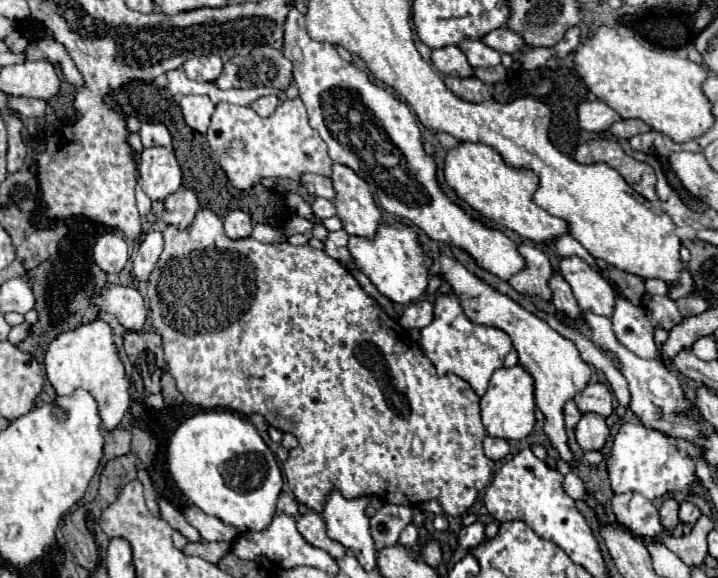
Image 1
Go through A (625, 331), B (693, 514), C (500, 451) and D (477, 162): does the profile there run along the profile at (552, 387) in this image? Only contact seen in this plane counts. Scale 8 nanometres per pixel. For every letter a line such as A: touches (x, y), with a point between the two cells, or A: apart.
A: apart
B: apart
C: apart
D: apart

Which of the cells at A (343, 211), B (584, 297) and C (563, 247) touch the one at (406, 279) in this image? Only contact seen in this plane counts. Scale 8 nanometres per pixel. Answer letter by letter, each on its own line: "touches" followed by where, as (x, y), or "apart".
A: touches (368, 238)
B: apart
C: apart

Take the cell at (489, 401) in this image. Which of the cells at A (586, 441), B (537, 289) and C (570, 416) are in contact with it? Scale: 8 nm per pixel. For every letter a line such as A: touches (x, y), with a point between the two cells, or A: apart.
A: apart
B: apart
C: apart

